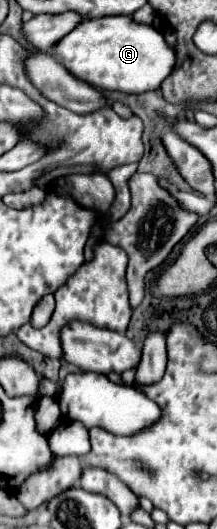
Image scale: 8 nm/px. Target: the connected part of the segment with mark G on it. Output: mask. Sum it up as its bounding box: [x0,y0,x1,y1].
[53,16,175,94]

